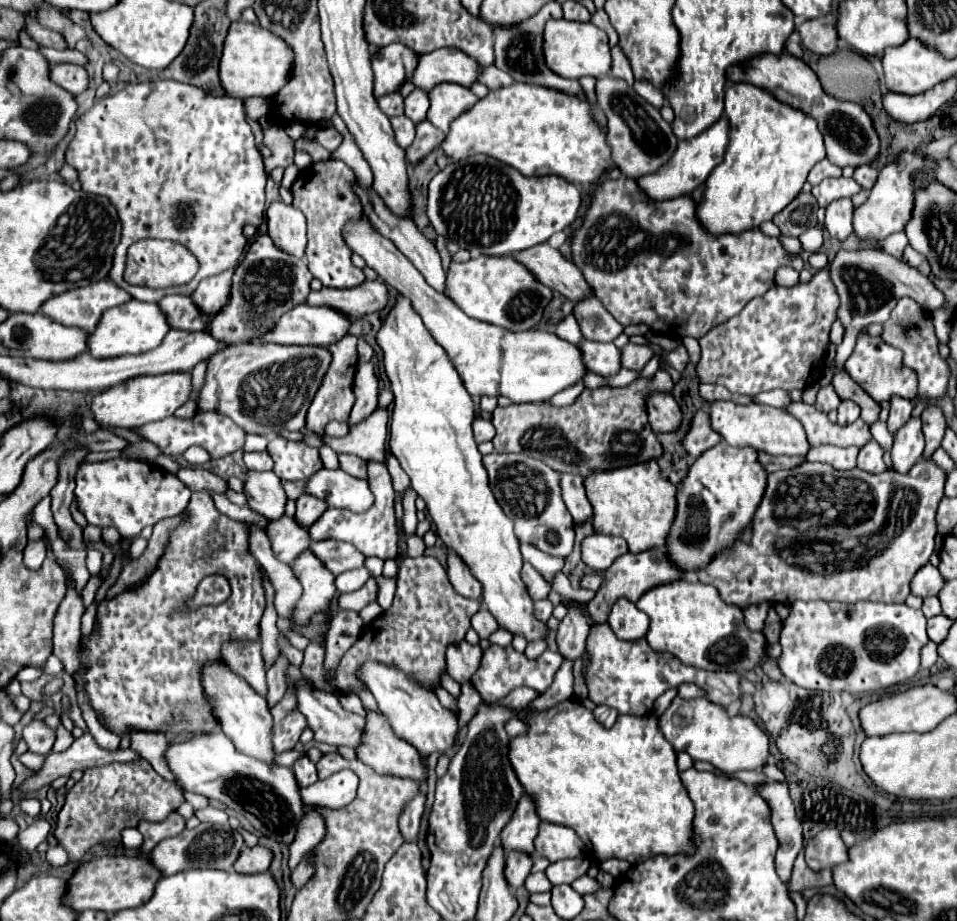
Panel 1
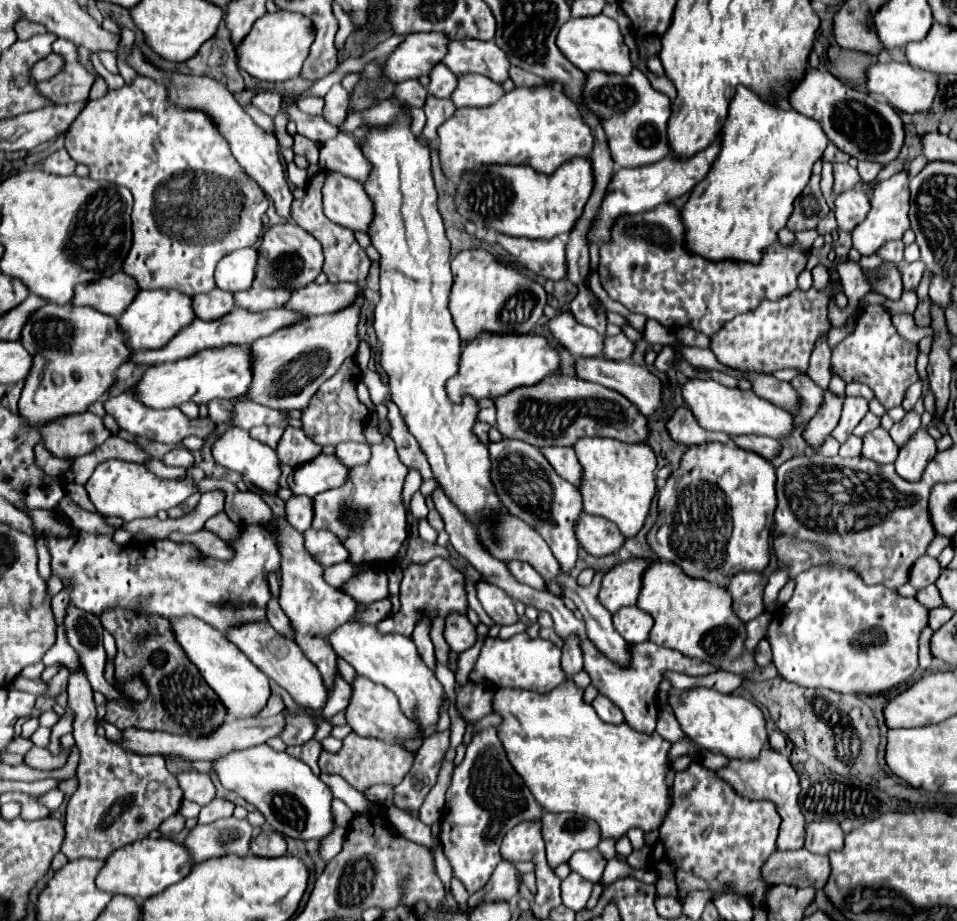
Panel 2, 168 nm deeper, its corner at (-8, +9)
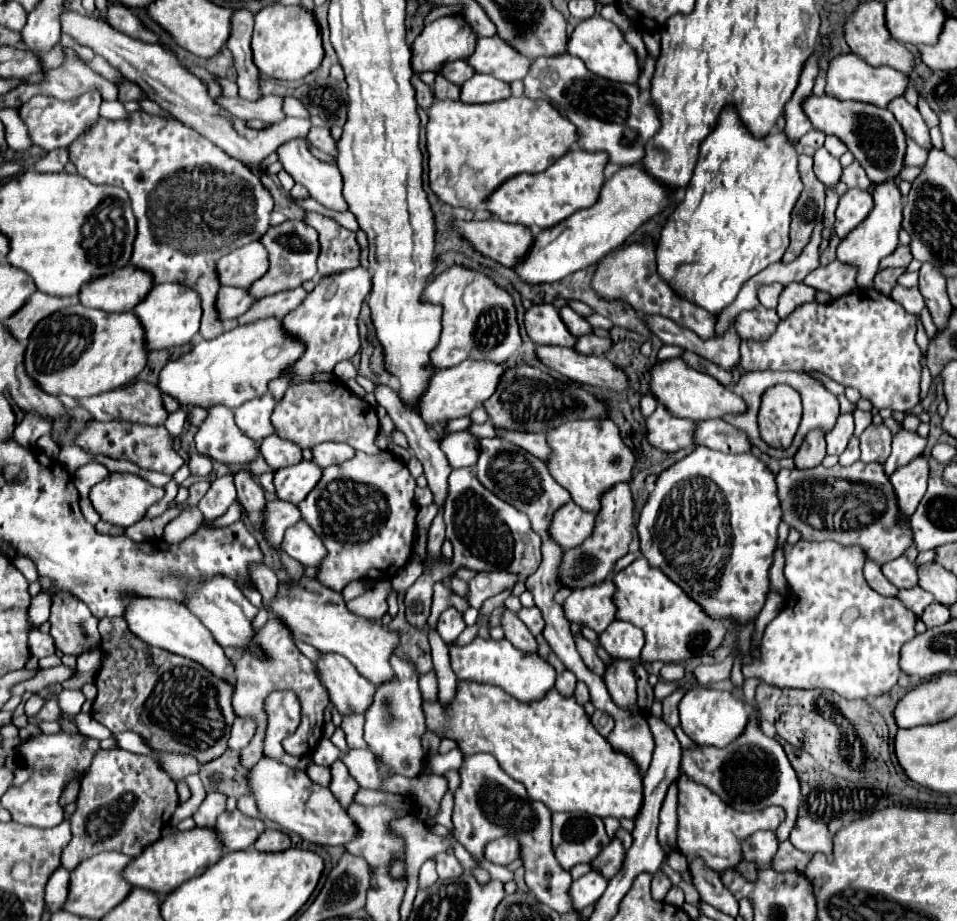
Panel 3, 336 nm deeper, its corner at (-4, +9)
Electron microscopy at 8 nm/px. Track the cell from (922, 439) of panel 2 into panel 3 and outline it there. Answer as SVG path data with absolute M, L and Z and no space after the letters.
M918 456L910 464L898 468L890 476L890 482L894 486L894 494L898 496L898 522L908 524L910 516L916 512L916 506L926 492L928 482L926 458Z

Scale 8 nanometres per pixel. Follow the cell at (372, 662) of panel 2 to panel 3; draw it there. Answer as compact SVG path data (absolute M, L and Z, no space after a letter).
M302 578L300 582L280 582L278 596L270 602L270 612L274 618L282 620L290 628L290 634L306 644L312 644L320 652L334 652L346 656L356 670L366 676L372 684L382 684L394 676L390 668L390 656L398 644L398 636L376 622L352 614L340 592L322 586L318 580Z

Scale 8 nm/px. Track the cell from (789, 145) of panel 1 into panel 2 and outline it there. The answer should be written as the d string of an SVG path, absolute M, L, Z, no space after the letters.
M738 86L734 100L730 102L730 112L722 128L722 150L714 160L710 172L702 182L698 182L682 208L682 220L686 226L686 246L692 252L708 260L748 260L758 262L762 250L776 242L776 234L786 226L786 220L792 212L796 196L806 188L812 166L822 158L822 152L828 144L822 124L810 120L796 110L782 110L774 104L762 100L756 92L746 86Z

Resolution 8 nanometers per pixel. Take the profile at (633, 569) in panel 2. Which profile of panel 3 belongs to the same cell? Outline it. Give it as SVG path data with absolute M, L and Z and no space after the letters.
M610 578L602 584L584 590L574 590L564 602L566 618L574 624L592 628L598 634L604 632L604 628L610 626L616 616L612 594L614 594L614 584Z

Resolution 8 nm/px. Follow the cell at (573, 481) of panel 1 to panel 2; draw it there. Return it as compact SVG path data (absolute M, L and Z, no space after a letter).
M550 446L550 448L542 448L542 454L546 456L546 460L552 464L552 468L560 478L564 478L566 482L578 488L578 480L582 480L582 466L578 464L578 458L574 456L572 448Z

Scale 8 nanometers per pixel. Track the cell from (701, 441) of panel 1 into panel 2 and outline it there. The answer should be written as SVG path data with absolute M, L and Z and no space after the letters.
M686 406L678 408L674 416L666 424L670 436L686 446L694 444L704 444L704 442L722 442L722 444L732 444L732 436L726 436L722 432L706 432L698 420L694 420L694 414L688 412Z

